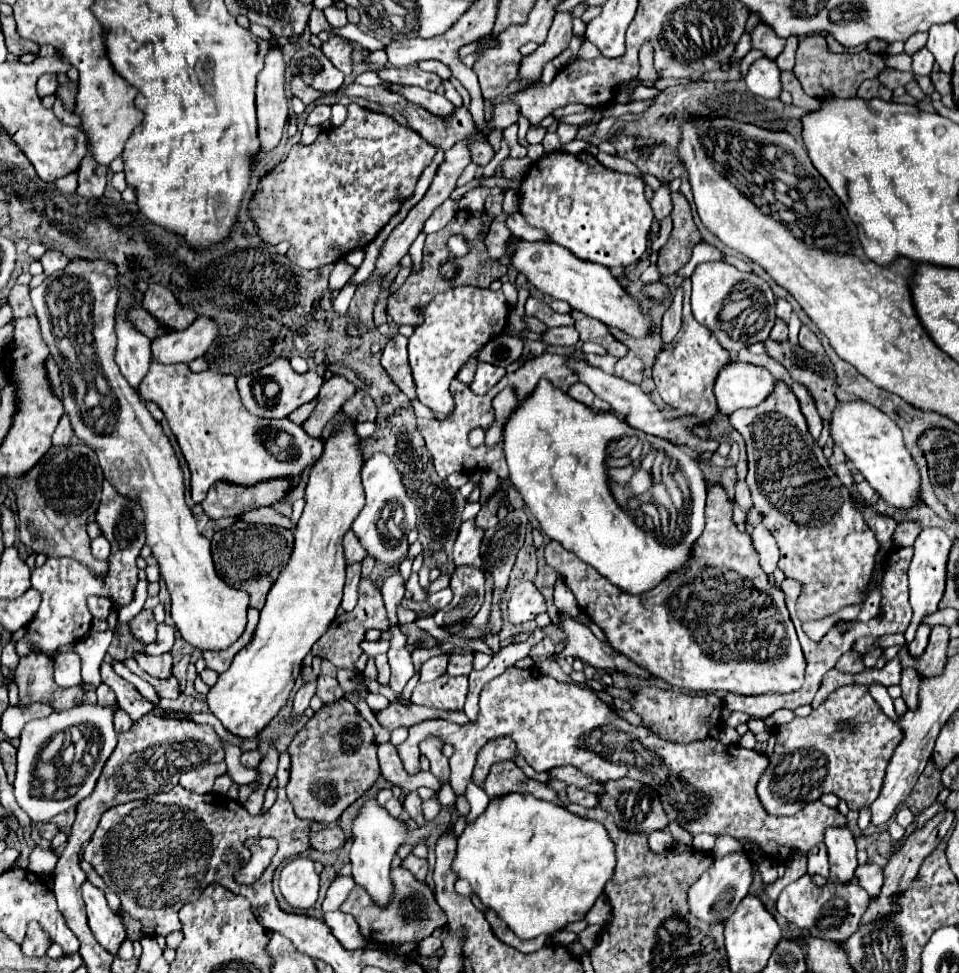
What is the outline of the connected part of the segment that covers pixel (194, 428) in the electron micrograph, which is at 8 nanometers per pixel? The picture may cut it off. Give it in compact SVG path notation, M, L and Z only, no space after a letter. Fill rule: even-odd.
M151 362L149 374L139 386L139 394L143 400L155 402L163 410L169 428L175 434L179 448L189 464L191 496L195 504L205 500L207 490L215 482L255 486L273 478L283 478L289 482L283 496L285 500L299 486L305 468L313 466L323 452L321 440L307 438L303 428L289 422L287 418L267 420L251 416L239 398L233 376L219 376L217 372L209 370L195 374L187 364L165 366ZM271 430L285 436L277 440L277 446L281 448L279 454L271 454L265 446L265 436Z

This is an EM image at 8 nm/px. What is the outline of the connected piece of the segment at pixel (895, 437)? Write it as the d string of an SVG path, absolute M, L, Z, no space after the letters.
M867 402L837 404L829 432L833 442L847 454L847 460L863 474L863 478L889 506L909 510L921 502L919 466L903 446L901 430L887 414L871 408Z

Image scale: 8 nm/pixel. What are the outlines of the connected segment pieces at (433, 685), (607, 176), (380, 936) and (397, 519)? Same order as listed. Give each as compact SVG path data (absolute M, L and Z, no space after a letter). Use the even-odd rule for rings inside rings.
M443 674L433 682L419 682L411 694L411 702L441 710L463 710L465 696L467 676Z
M553 152L535 162L521 182L519 204L531 226L543 228L549 232L551 242L583 260L607 268L631 266L647 250L653 212L645 198L643 180L633 174L613 172L587 152Z
M403 866L393 868L391 878L395 880L395 888L399 892L399 896L395 896L395 904L391 904L391 908L379 908L377 904L371 904L371 896L367 896L367 892L363 892L363 888L359 888L359 884L349 892L349 898L339 908L341 912L347 912L357 920L361 934L367 942L379 942L379 944L387 944L387 946L393 946L399 942L413 944L413 942L419 942L419 940L431 936L437 928L443 928L447 924L445 912L435 902L435 896L429 890L429 886L421 884Z
M377 452L365 462L361 470L361 478L363 478L365 494L367 494L367 504L359 512L351 528L359 536L361 544L367 548L369 556L373 556L377 562L395 562L403 558L409 548L407 532L413 530L417 524L417 506L407 494L403 476L399 474L397 466L385 452ZM379 520L381 520L381 526L379 526Z

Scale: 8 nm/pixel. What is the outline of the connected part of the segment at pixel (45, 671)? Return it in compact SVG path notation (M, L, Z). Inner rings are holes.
M29 654L23 656L17 670L15 682L19 686L19 706L33 702L51 704L57 712L73 708L77 700L83 700L85 690L81 688L59 688L53 680L53 658Z

